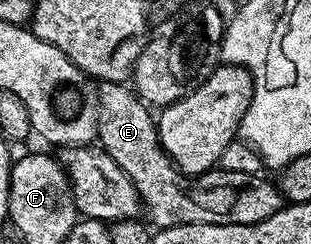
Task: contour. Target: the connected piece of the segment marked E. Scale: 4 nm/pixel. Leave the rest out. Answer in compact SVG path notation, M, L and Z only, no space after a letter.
M105 85L99 91L99 122L97 139L101 150L106 151L131 177L135 189L141 195L144 214L149 214L148 222L154 228L174 227L175 225L191 225L192 223L238 223L251 225L259 221L267 221L271 213L279 213L283 206L281 188L276 182L264 179L264 174L248 175L238 171L222 171L214 169L192 177L185 174L173 158L161 148L157 136L157 125L154 116L149 116L150 108L139 98L136 90L129 85Z

